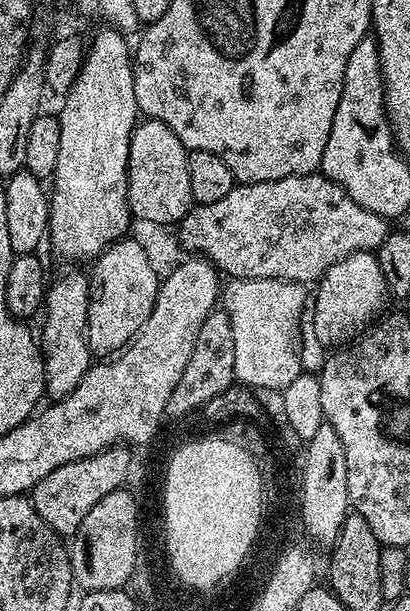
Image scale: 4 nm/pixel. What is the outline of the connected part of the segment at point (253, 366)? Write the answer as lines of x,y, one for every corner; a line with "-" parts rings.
269,278
228,279
222,285
221,308
233,322
233,366
238,383
252,390
284,390
303,372
299,353
299,327
307,300
303,292
302,284

